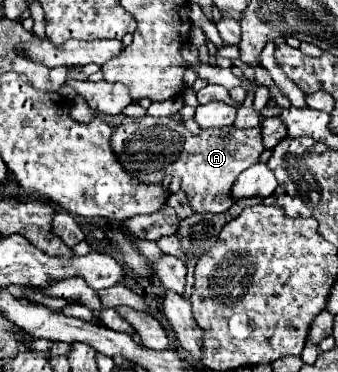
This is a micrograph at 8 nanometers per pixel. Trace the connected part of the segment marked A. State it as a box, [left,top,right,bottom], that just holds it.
[112,118,264,212]

